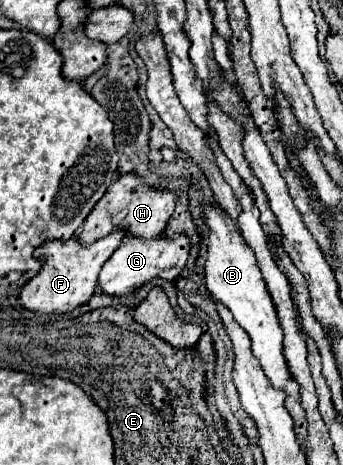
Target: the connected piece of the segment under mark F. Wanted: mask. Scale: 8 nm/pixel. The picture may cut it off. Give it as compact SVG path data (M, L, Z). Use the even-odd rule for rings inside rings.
M112 232L106 238L96 240L96 244L90 244L84 248L76 238L66 240L64 244L60 242L48 242L38 248L38 254L42 258L42 268L40 272L26 282L26 286L20 290L20 304L38 314L66 314L72 312L74 308L86 304L96 288L96 280L100 274L100 268L104 262L112 256L114 248L122 242L124 232Z

